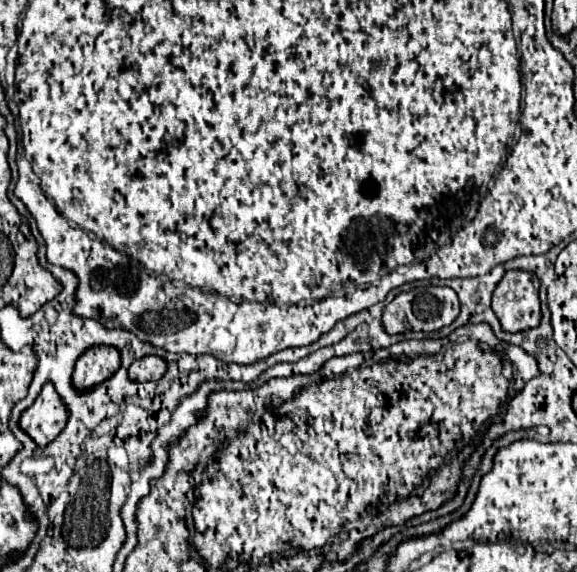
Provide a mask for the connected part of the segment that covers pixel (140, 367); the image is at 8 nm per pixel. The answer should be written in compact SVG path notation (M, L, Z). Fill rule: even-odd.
M143 357L143 359L137 359L135 363L131 363L129 367L129 379L131 381L157 381L165 375L165 369L167 369L167 363L159 357Z

